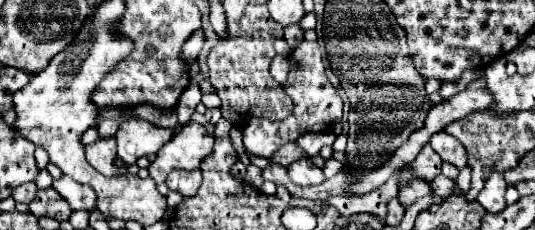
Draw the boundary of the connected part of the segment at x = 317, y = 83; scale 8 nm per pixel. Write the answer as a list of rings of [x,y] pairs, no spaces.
[[[302,41],[292,53],[290,53],[290,73],[288,81],[282,85],[284,91],[294,101],[294,111],[288,119],[282,123],[260,123],[256,119],[250,119],[248,125],[242,129],[244,147],[250,155],[258,157],[272,157],[282,145],[296,141],[300,135],[308,131],[328,131],[336,119],[342,117],[342,99],[336,91],[336,87],[328,81],[322,65],[322,53],[316,41]]]

